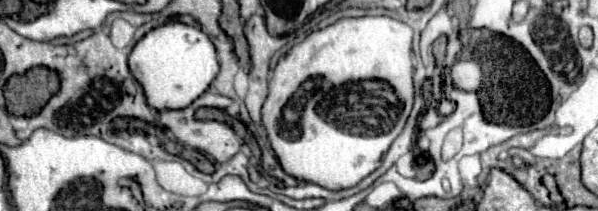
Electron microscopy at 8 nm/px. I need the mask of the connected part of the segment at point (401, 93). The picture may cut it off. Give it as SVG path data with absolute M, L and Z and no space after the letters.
M358 17L358 19L340 19L334 25L328 25L326 29L314 31L310 33L302 43L294 45L276 65L274 69L274 77L268 89L268 99L262 107L262 123L266 127L268 133L268 141L282 165L282 169L296 177L298 181L308 181L308 183L316 183L320 187L328 187L332 191L340 191L340 189L348 189L354 187L356 183L360 183L364 177L368 177L374 169L380 167L382 157L386 155L388 147L392 145L392 141L400 135L400 131L404 129L404 123L410 115L412 109L412 101L414 101L414 87L412 87L412 29L392 17Z

